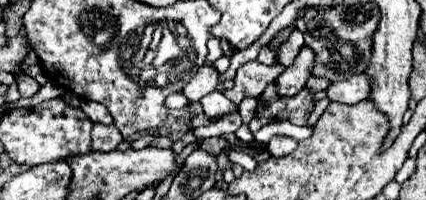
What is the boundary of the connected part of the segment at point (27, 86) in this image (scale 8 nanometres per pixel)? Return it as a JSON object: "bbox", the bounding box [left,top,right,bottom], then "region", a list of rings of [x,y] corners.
{"bbox":[16,73,40,97],"region":[[[24,73],[16,75],[16,79],[18,79],[18,89],[20,89],[20,95],[22,97],[32,97],[40,89],[40,83],[36,79],[24,75]]]}

